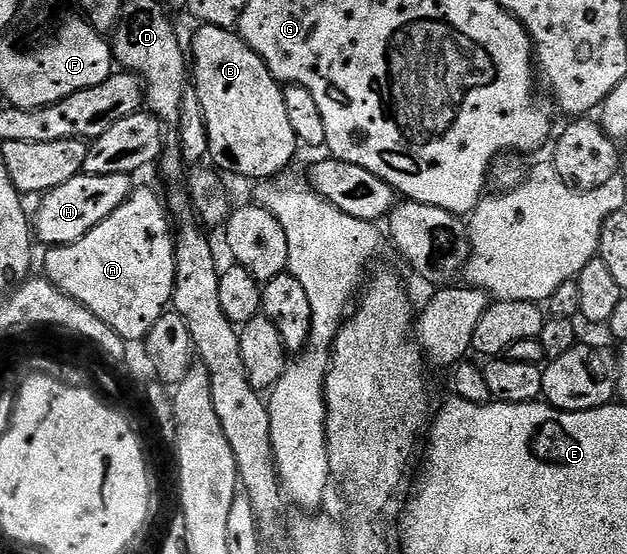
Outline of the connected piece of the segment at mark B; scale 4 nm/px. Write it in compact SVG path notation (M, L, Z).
M203 24L197 28L194 54L192 50L192 88L200 96L200 108L204 108L210 145L209 161L214 161L213 165L219 171L227 170L242 178L276 177L293 160L294 153L300 150L298 137L296 132L292 132L292 124L288 120L288 108L284 108L283 87L241 34L233 29Z

